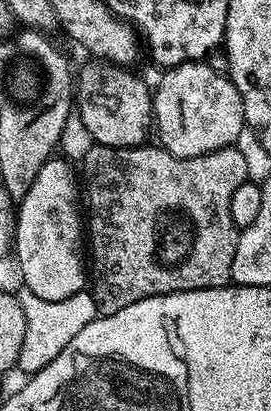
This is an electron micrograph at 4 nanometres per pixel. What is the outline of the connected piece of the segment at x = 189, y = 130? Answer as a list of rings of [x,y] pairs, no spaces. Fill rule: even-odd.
[[[201,60],[199,62],[183,62],[180,66],[173,66],[163,71],[164,79],[160,82],[160,87],[155,87],[154,90],[154,118],[158,123],[158,134],[160,130],[160,138],[158,138],[159,145],[163,146],[165,150],[179,158],[189,158],[190,156],[198,156],[199,154],[209,154],[215,150],[221,150],[223,146],[231,146],[235,143],[239,134],[246,129],[244,120],[244,101],[238,92],[238,88],[233,84],[231,77],[228,74],[219,74],[214,72],[214,68],[210,68],[207,61]]]

